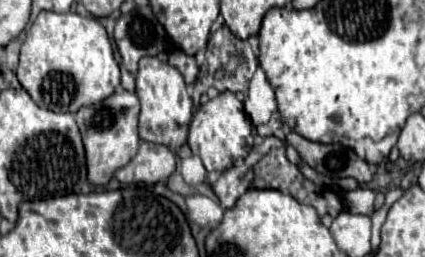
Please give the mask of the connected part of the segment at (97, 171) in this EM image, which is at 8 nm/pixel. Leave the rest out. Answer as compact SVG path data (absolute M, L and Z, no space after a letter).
M118 89L108 99L92 105L82 107L76 113L76 123L80 127L84 147L86 147L86 163L88 163L88 181L94 185L106 185L112 175L128 165L128 161L136 155L140 145L138 135L138 113L140 113L140 101L136 93Z

